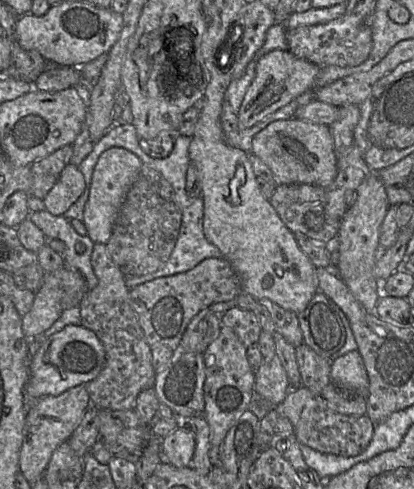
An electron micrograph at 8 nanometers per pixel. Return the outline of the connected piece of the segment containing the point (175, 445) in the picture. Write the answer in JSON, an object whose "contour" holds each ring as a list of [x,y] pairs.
{"contour":[[[177,427],[161,440],[161,454],[166,463],[177,468],[189,467],[195,452],[194,434]]]}

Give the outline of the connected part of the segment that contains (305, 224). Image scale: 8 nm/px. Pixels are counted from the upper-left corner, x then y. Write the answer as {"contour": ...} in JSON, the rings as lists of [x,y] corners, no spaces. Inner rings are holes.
{"contour":[[[279,184],[269,200],[291,232],[303,233],[315,243],[322,245],[332,245],[336,240],[341,220],[327,215],[327,191],[323,187],[311,184]]]}

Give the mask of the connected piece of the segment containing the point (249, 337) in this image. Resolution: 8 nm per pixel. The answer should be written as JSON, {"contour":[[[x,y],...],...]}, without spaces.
{"contour":[[[234,306],[220,317],[222,326],[232,329],[246,347],[258,343],[262,328],[253,312]]]}

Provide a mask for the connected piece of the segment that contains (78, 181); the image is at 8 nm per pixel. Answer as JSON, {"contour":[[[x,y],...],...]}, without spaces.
{"contour":[[[69,163],[43,199],[46,210],[55,216],[63,215],[79,199],[85,187],[83,174]]]}

